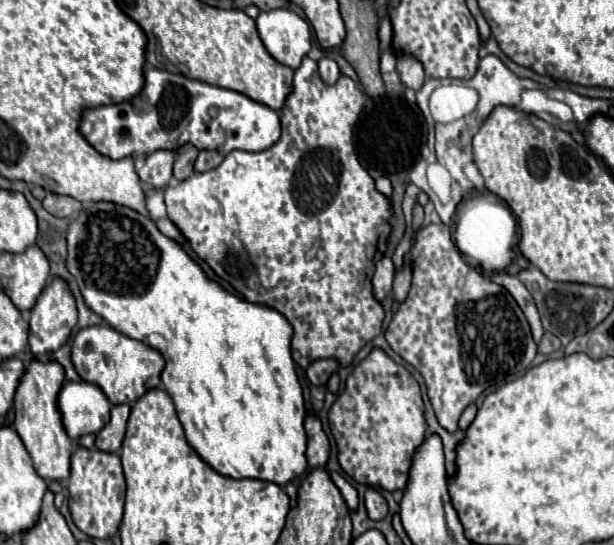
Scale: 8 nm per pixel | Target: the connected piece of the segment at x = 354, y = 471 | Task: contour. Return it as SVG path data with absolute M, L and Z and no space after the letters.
M373 347L349 373L345 391L327 417L337 441L339 465L353 481L385 491L405 489L415 449L427 437L427 421L419 383L403 365L395 363L383 349Z

